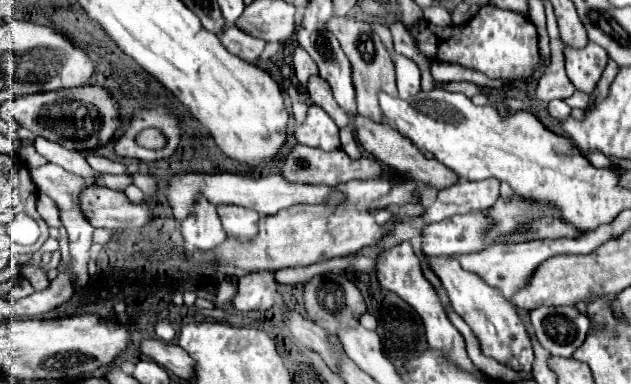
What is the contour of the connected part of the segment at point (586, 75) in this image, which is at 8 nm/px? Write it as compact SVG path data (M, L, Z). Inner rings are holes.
M588 42L580 50L572 46L564 46L564 56L566 56L566 72L572 84L578 90L590 94L608 62L606 50L594 42Z

